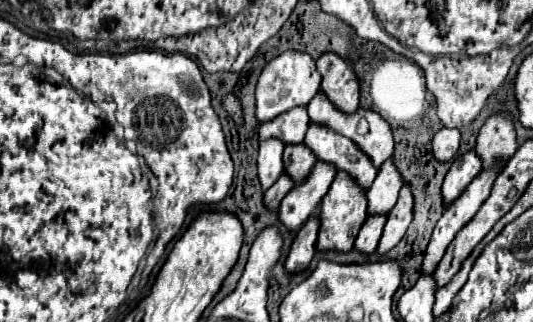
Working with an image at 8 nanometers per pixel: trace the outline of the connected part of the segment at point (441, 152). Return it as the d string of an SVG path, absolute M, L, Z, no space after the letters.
M443 127L433 137L433 157L439 163L451 161L455 157L457 149L459 149L459 139L461 139L461 133L459 131L449 131L447 127Z

